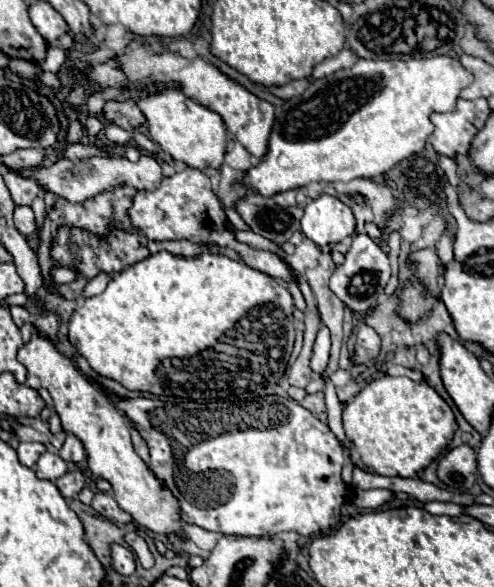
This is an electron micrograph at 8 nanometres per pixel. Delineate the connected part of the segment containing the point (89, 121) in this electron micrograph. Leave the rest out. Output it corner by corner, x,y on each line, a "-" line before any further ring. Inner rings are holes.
96,114
86,116
86,120
84,120
84,128
86,128
86,132
88,132
90,136
96,136
96,134
102,130
102,118
96,116

